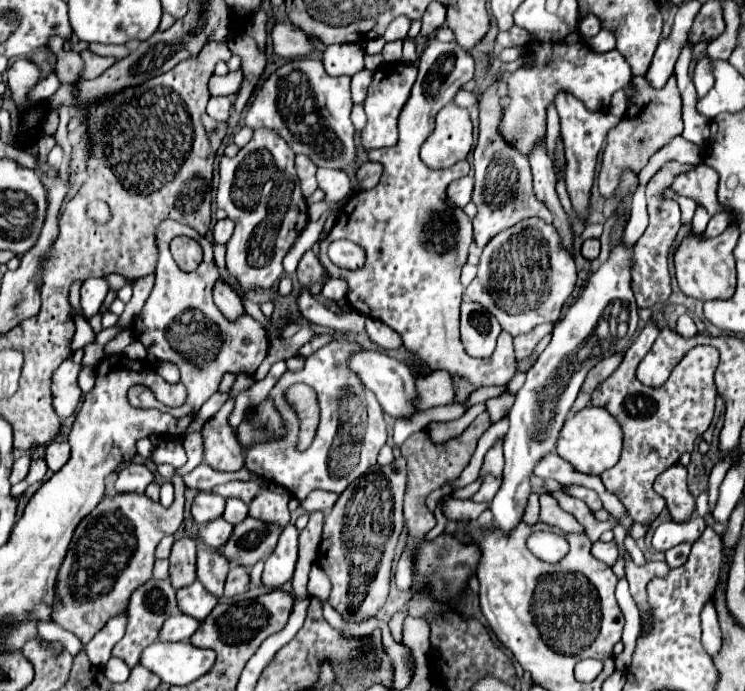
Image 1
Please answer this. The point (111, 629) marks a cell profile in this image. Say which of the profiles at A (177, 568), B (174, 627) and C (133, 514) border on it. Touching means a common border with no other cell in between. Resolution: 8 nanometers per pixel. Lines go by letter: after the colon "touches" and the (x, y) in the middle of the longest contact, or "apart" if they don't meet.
A: apart
B: apart
C: touches (104, 626)

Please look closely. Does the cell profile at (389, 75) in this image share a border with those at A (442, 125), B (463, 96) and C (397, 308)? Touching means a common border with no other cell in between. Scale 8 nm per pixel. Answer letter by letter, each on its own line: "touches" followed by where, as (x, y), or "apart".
A: apart
B: apart
C: touches (399, 113)

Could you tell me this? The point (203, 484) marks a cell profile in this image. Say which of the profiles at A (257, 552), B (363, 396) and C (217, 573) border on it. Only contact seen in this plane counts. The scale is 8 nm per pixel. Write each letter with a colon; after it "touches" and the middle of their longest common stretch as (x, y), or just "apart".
A: apart
B: touches (249, 471)
C: apart

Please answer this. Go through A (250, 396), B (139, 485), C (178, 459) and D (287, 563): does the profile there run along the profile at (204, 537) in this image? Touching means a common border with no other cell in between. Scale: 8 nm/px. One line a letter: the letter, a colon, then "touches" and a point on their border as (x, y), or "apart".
A: apart
B: apart
C: apart
D: apart

